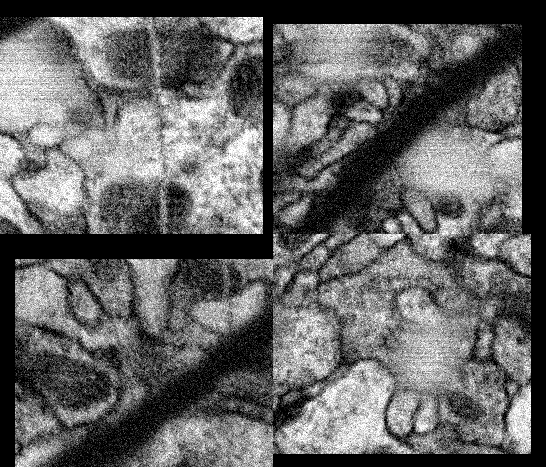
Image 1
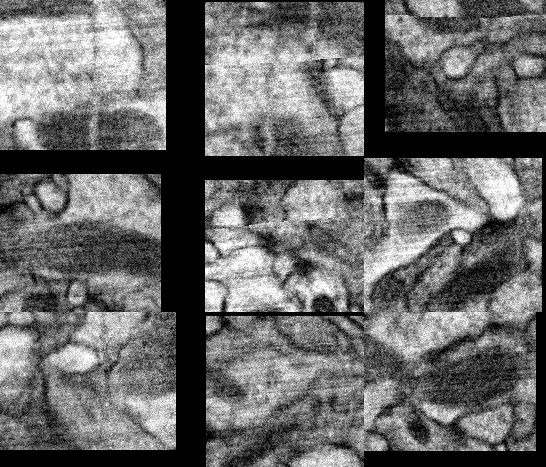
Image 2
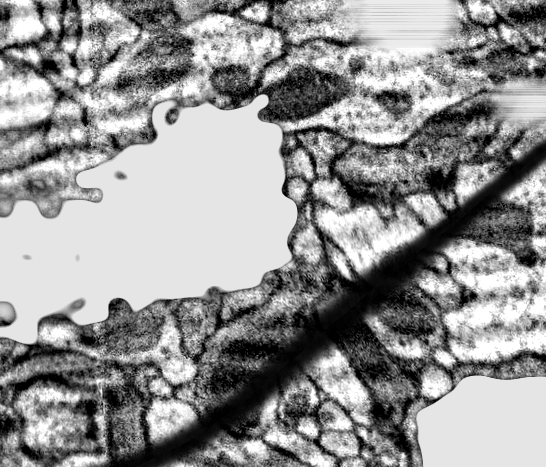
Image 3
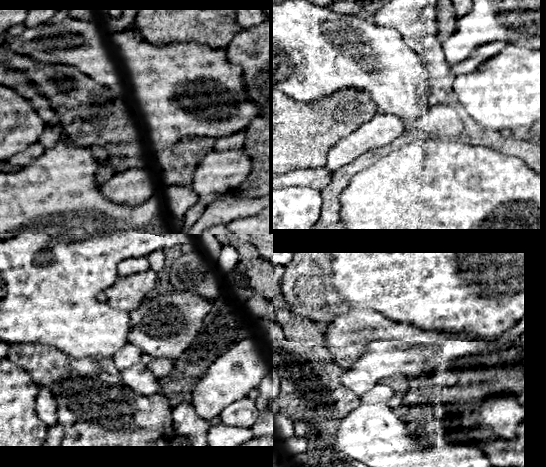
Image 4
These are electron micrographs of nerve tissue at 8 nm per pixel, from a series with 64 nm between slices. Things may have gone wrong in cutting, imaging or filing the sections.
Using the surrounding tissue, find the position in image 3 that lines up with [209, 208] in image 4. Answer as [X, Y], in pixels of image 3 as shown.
[304, 208]

